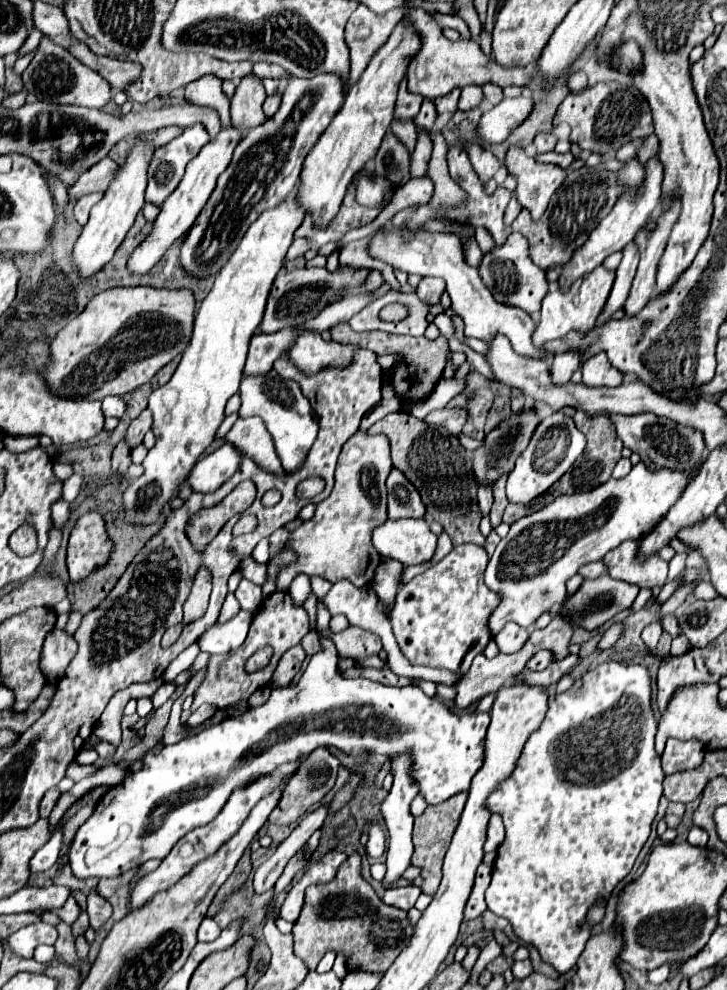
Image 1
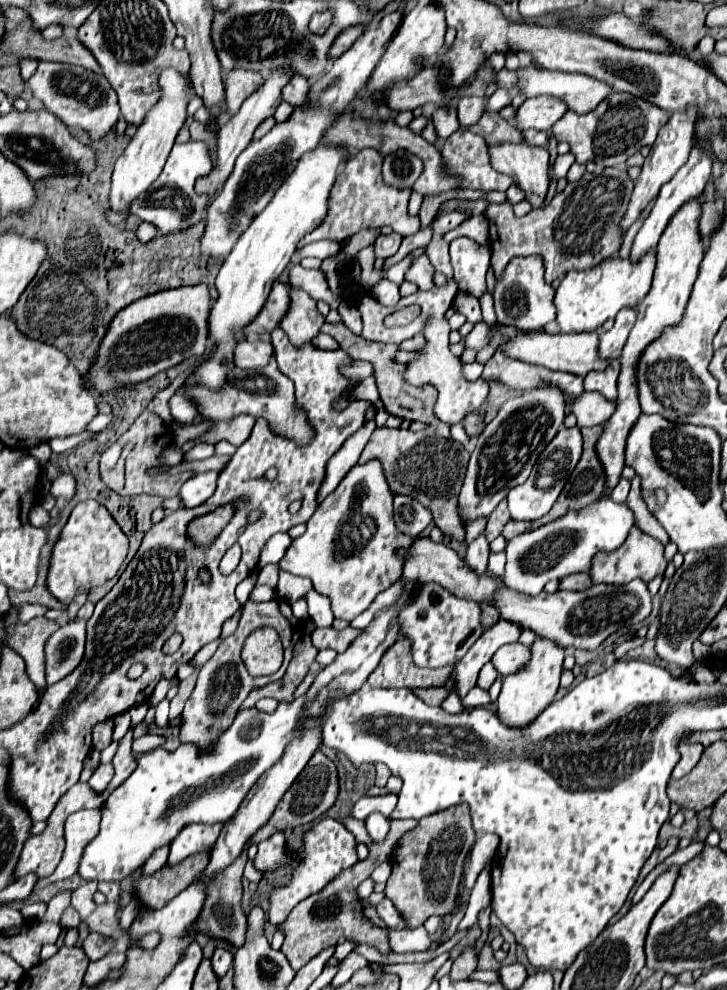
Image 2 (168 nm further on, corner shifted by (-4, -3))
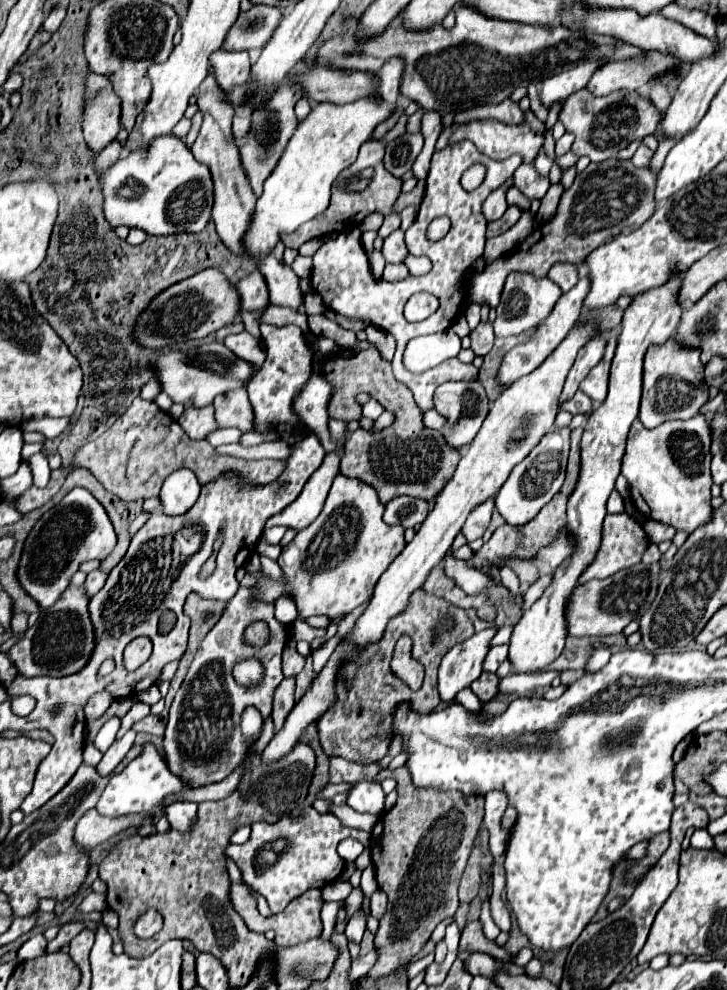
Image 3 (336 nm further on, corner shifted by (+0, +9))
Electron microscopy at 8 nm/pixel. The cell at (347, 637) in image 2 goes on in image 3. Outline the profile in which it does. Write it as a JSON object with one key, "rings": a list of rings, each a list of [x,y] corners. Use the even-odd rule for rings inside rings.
{"rings":[[[297,620],[297,622],[293,624],[293,628],[291,628],[291,638],[293,638],[293,640],[307,640],[307,642],[311,642],[313,638],[319,638],[319,636],[323,636],[323,634],[325,634],[323,628],[311,628],[311,626],[307,626],[303,620]]]}

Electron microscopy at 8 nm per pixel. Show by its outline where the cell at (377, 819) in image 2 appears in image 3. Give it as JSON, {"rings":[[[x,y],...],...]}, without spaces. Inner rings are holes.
{"rings":[[[359,780],[347,792],[347,806],[357,812],[367,812],[379,816],[385,810],[385,792],[379,782]]]}

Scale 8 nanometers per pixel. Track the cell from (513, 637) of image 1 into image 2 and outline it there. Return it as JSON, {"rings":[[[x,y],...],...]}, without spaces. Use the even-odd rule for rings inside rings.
{"rings":[[[511,642],[507,646],[501,646],[493,656],[493,664],[501,676],[509,676],[515,670],[521,670],[529,660],[531,660],[531,650],[521,642]]]}

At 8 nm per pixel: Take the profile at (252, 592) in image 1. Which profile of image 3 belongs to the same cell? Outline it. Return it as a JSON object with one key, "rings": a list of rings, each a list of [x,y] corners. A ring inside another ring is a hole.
{"rings":[[[281,598],[275,604],[275,617],[279,622],[283,622],[285,626],[291,626],[297,620],[297,610],[293,606],[295,604],[289,598]]]}

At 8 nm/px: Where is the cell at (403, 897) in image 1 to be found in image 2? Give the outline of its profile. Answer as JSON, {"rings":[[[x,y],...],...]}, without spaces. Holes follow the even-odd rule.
{"rings":[[[383,900],[377,904],[377,912],[383,918],[385,926],[393,928],[393,930],[403,930],[405,922],[403,916],[399,916],[399,910],[395,910],[395,906],[391,906],[391,900]]]}

